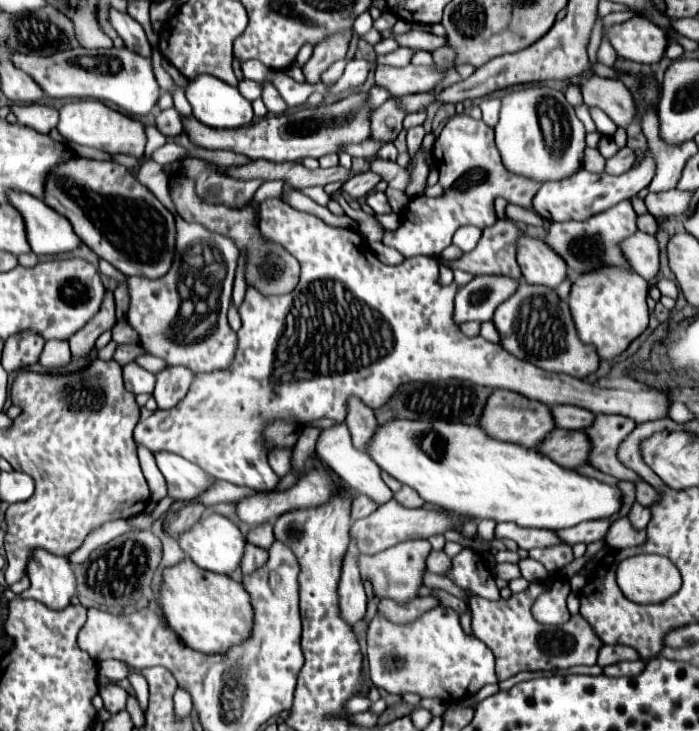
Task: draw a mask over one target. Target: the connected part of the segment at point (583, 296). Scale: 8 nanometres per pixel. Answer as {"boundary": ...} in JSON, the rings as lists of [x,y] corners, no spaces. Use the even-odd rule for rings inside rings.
{"boundary":[[[599,269],[597,273],[585,273],[585,277],[577,277],[567,303],[579,339],[593,345],[599,357],[607,361],[623,353],[627,345],[635,337],[639,337],[649,323],[649,311],[645,301],[647,291],[649,283],[635,271]]]}

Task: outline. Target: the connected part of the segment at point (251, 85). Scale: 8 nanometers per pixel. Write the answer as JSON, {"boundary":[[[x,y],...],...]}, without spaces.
{"boundary":[[[243,79],[241,83],[239,83],[239,87],[237,87],[239,91],[241,91],[241,95],[245,97],[245,99],[249,99],[249,101],[255,101],[255,99],[259,99],[261,97],[261,93],[263,93],[263,85],[261,83],[257,83],[257,81],[249,81],[249,79]]]}

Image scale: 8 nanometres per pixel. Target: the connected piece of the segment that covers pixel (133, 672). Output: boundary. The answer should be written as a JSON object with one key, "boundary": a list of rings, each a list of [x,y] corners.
{"boundary":[[[129,666],[129,670],[129,681],[135,691],[135,696],[138,700],[140,708],[143,712],[145,712],[149,701],[149,689],[147,681],[137,669]]]}

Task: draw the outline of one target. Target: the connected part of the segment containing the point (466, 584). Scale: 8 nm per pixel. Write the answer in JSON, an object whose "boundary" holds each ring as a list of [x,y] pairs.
{"boundary":[[[463,549],[459,555],[455,555],[445,577],[449,577],[457,587],[461,587],[467,593],[467,597],[477,595],[489,601],[501,599],[495,579],[491,577],[491,573],[479,567],[479,557],[473,549]]]}

